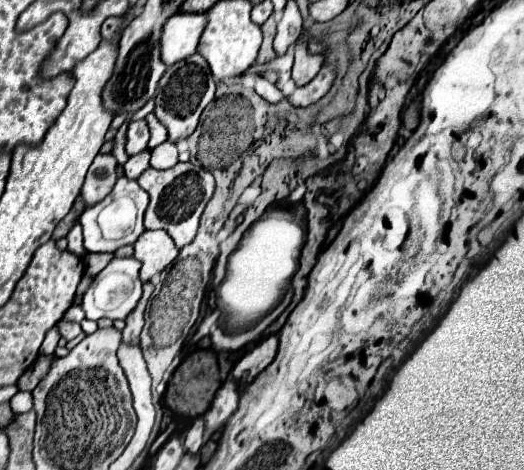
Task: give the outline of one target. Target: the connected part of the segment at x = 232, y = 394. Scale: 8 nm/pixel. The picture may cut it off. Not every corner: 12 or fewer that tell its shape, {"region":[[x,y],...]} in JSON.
{"region":[[228,377],[204,413],[206,439],[238,407],[238,389]]}

